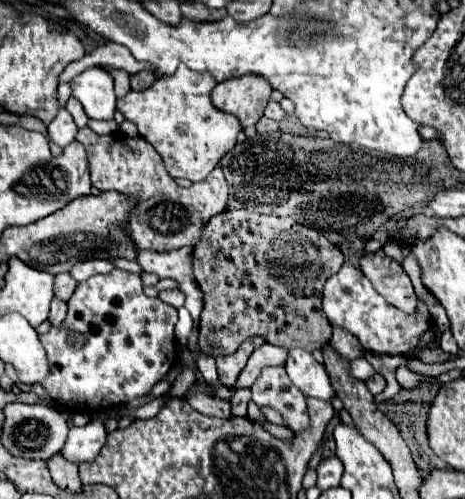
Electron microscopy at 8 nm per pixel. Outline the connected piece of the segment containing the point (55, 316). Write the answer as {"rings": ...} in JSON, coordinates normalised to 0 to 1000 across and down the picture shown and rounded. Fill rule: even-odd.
{"rings":[[[114,601],[110,605],[110,629],[105,629],[105,641],[114,653],[127,653],[144,633],[144,605],[140,601]]]}

